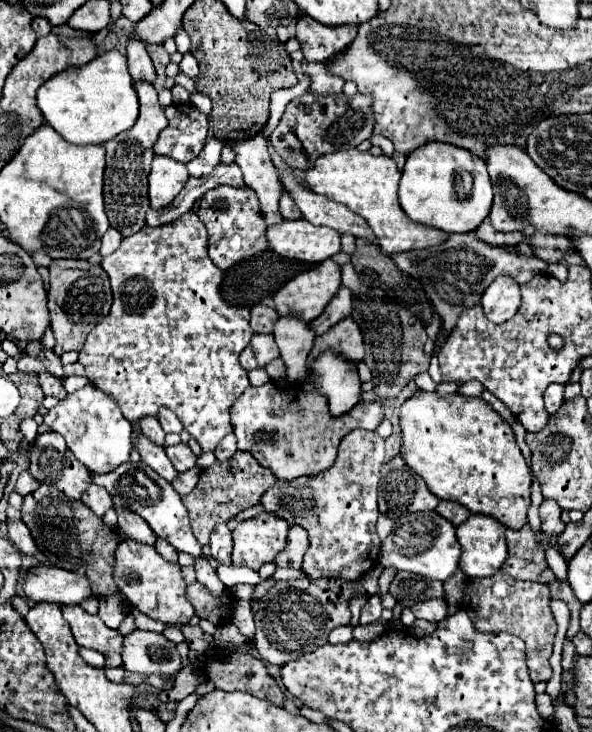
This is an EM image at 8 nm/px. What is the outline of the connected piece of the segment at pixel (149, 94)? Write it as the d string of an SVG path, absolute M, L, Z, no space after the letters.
M133 81L133 87L139 97L139 119L137 123L125 131L123 135L117 135L115 139L109 139L105 143L107 149L107 169L105 169L105 213L109 217L109 223L113 229L117 229L123 237L137 233L141 227L145 227L145 211L149 209L149 197L147 197L147 175L153 159L153 143L157 141L159 133L167 127L167 117L163 113L163 107L157 101L157 91L147 81Z

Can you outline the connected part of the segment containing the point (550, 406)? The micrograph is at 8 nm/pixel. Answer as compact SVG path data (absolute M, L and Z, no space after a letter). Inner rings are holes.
M551 385L551 387L547 387L547 391L545 391L545 409L547 409L547 413L555 413L557 411L557 407L563 403L563 385Z

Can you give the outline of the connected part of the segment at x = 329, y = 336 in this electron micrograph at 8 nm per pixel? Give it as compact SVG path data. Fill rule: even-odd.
M345 317L335 327L331 327L327 333L317 335L313 351L309 355L309 361L313 361L325 349L339 351L347 359L359 363L365 355L365 347L363 347L363 337L361 337L357 323L351 317Z

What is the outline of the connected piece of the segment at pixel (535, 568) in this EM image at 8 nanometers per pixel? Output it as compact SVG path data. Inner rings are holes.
M525 525L519 531L507 529L505 535L509 555L501 567L503 573L511 575L513 579L537 581L537 583L551 583L551 579L555 579L553 571L545 561L545 551L535 541L535 535L529 529L529 525Z

